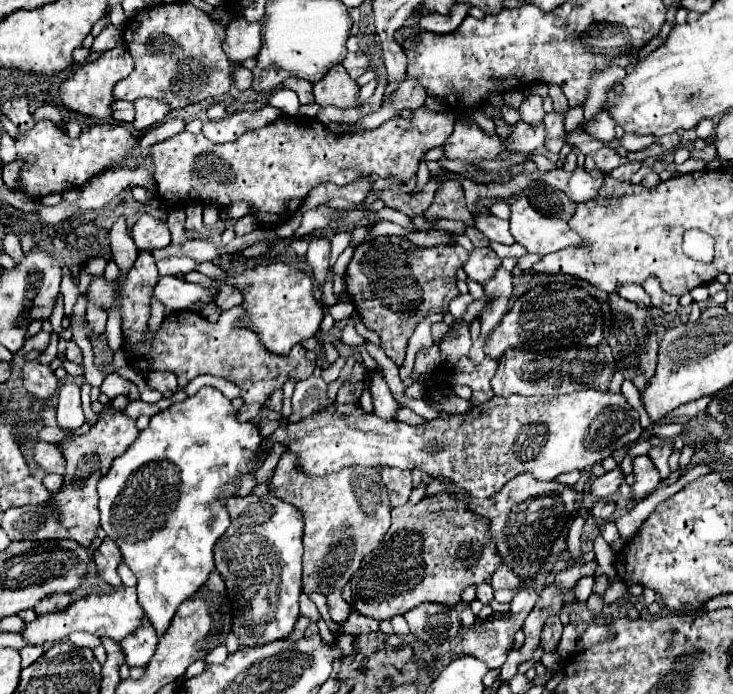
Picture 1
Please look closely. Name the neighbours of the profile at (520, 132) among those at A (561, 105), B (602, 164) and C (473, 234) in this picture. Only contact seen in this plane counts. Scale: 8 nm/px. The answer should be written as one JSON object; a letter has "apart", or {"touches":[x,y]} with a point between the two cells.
{"A":"apart","B":"apart","C":"apart"}

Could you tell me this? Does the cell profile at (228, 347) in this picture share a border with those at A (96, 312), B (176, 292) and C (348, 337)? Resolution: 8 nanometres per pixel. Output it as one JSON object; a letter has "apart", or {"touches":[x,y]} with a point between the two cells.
{"A":{"touches":[98,304]},"B":{"touches":[153,286]},"C":"apart"}

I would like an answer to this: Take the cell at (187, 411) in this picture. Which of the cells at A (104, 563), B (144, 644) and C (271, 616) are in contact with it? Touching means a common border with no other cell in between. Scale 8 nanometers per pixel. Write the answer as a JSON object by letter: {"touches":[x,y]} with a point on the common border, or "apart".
{"A":{"touches":[117,547]},"B":{"touches":[152,626]},"C":{"touches":[227,526]}}

